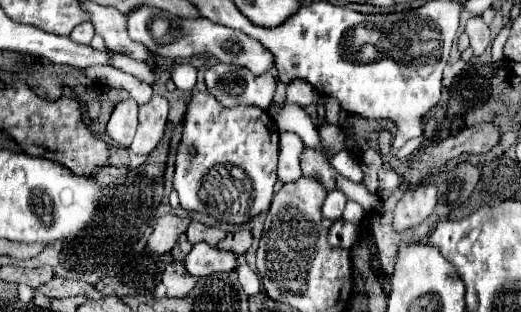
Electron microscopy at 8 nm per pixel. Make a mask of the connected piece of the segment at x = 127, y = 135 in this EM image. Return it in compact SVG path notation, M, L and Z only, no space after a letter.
M126 98L116 104L110 120L108 120L108 136L118 144L128 148L134 132L136 132L136 118L138 118L138 104L134 98Z

